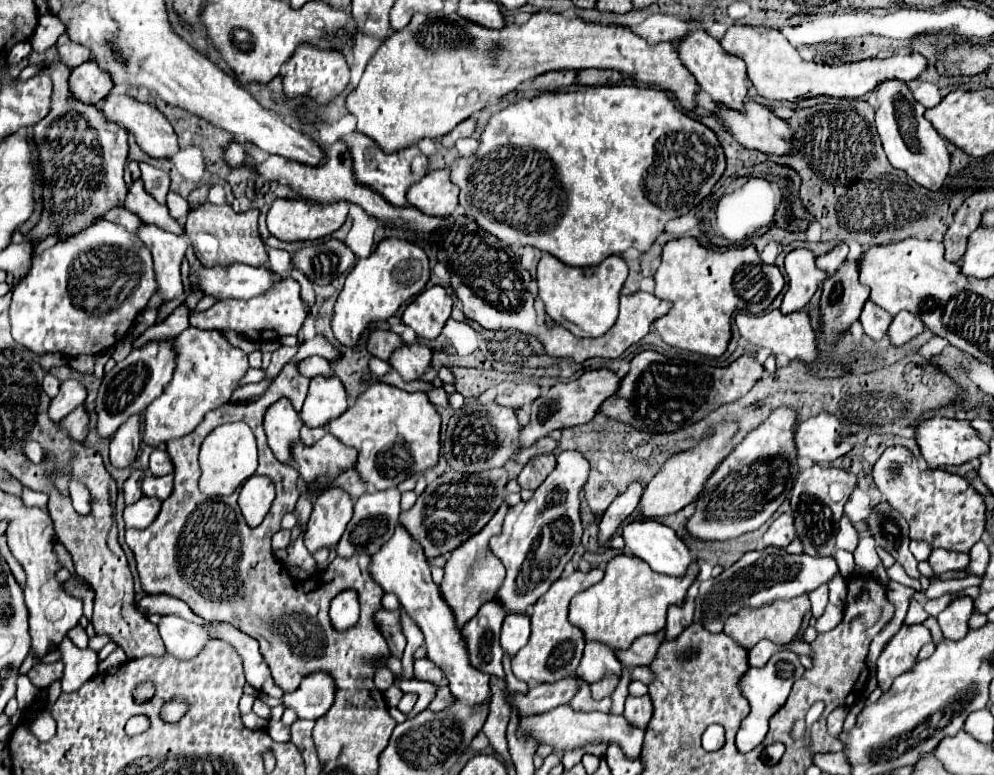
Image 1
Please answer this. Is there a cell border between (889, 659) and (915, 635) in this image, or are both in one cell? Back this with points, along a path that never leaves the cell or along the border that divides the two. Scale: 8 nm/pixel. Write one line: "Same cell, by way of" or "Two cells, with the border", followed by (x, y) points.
Same cell, by way of (900, 650)

